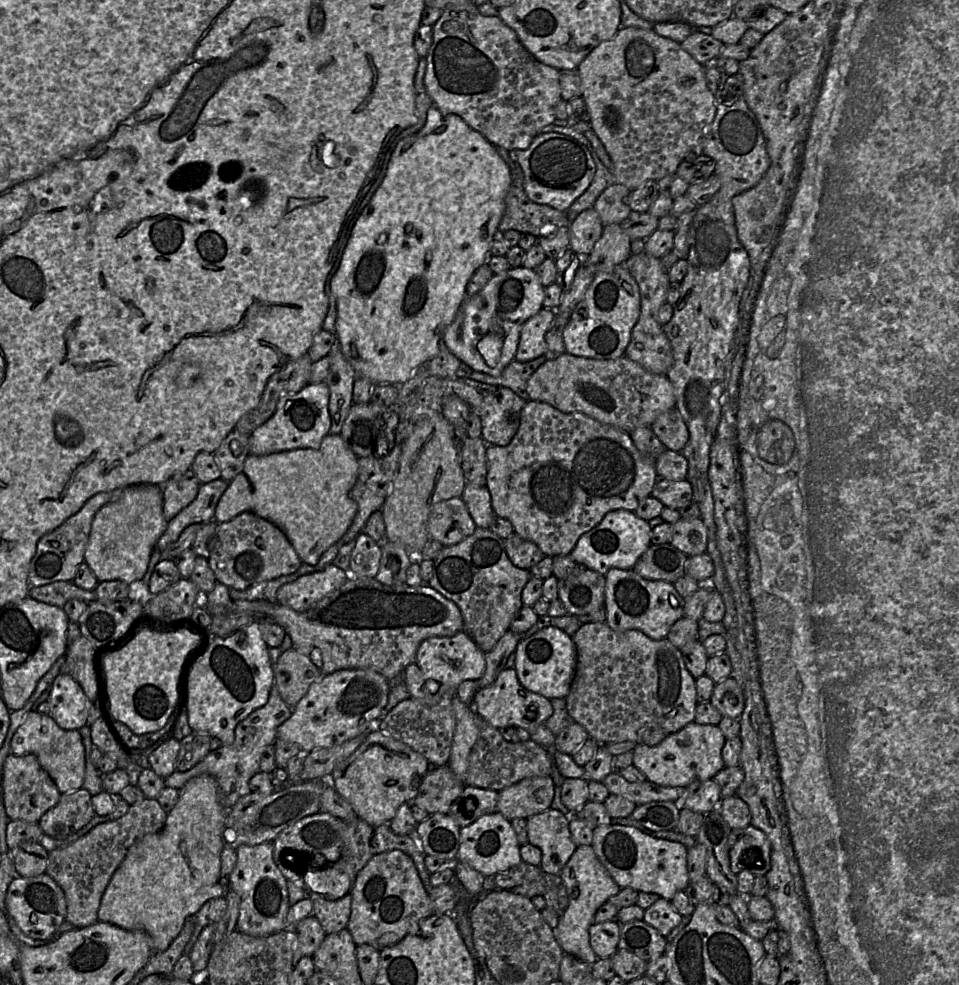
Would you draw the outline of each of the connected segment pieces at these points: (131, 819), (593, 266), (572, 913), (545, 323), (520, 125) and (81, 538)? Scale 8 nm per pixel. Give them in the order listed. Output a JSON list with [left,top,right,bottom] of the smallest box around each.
[[48,798,167,928],[583,224,631,275],[553,845,621,965],[515,308,556,362],[424,1,562,151],[28,489,121,587]]

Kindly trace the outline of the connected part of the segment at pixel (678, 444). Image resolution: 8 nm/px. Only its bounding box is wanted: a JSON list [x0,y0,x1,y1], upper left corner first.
[651,408,689,452]

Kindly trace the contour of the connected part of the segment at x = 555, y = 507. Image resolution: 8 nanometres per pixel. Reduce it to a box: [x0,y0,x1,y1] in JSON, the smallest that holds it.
[486,400,659,556]

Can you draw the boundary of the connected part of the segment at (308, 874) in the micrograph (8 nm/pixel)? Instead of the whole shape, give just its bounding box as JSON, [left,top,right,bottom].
[303,818,374,899]

